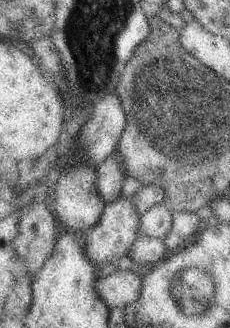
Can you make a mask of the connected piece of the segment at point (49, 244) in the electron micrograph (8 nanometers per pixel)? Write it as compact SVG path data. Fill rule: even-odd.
M45 201L24 208L20 214L22 235L17 241L17 249L30 261L33 274L38 275L57 246L58 223Z

